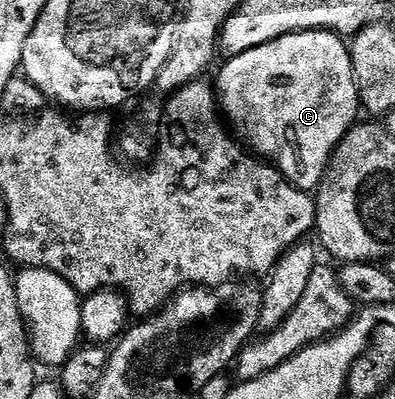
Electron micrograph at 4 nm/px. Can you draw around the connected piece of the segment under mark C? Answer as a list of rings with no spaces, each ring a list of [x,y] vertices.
[[[332,30],[291,32],[254,50],[225,59],[218,83],[218,103],[235,135],[257,157],[271,162],[289,182],[311,193],[319,189],[328,160],[361,111],[352,69],[352,54],[345,37]]]

